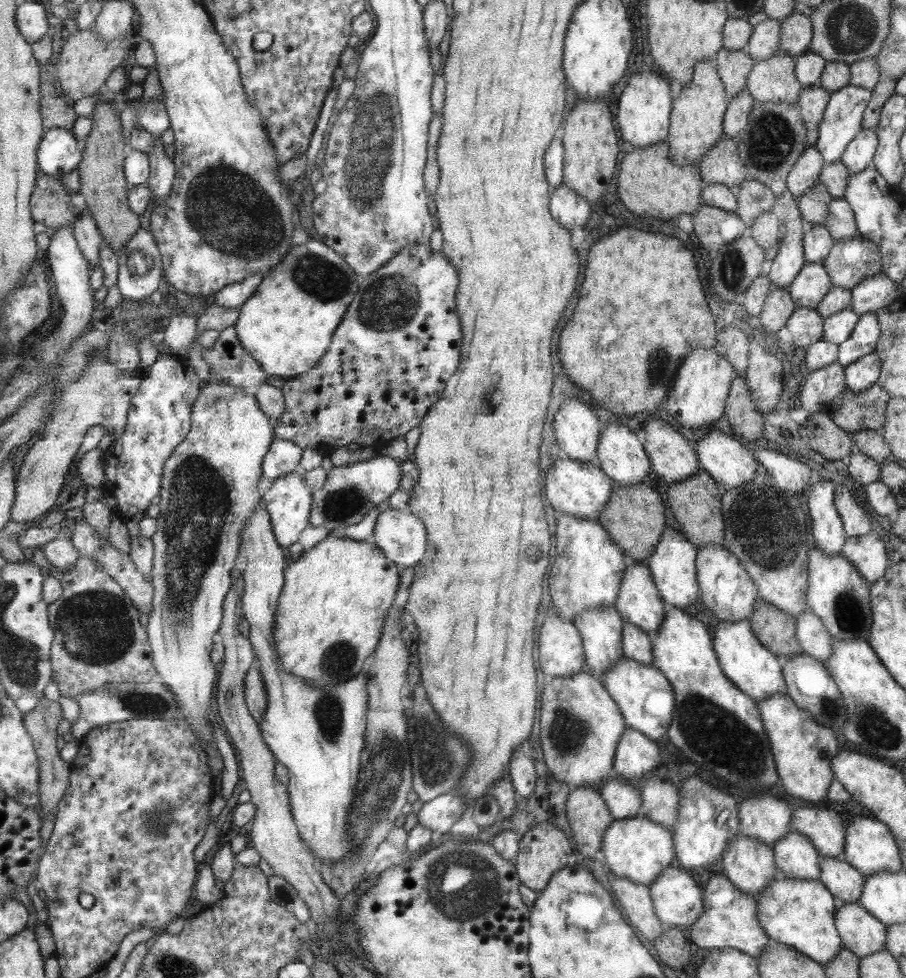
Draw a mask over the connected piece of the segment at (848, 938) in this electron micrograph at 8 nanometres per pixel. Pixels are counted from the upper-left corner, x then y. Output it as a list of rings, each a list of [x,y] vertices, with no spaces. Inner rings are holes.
[[[838,904],[836,930],[843,948],[852,951],[859,959],[885,949],[885,924],[858,904]]]

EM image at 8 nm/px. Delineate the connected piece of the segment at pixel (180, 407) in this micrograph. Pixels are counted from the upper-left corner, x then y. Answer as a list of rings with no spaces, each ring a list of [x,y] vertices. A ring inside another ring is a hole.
[[[159,354],[152,366],[147,368],[145,376],[139,379],[140,389],[133,396],[132,406],[125,435],[115,439],[111,446],[103,451],[103,466],[107,481],[104,491],[113,494],[117,500],[117,509],[123,519],[143,514],[151,498],[155,499],[159,490],[159,481],[164,472],[165,461],[172,456],[173,449],[183,441],[191,429],[192,406],[200,396],[199,380],[195,374],[177,372],[177,366],[165,366],[165,354]]]

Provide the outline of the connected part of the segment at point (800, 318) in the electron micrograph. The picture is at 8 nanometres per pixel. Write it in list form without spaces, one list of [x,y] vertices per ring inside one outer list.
[[[796,307],[785,321],[785,328],[791,334],[793,344],[806,349],[813,342],[823,340],[823,322],[815,309]]]

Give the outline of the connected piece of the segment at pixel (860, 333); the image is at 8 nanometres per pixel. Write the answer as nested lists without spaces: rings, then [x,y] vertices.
[[[869,312],[859,316],[856,328],[847,340],[838,345],[836,363],[845,368],[867,354],[874,353],[880,340],[881,328],[876,313]]]

